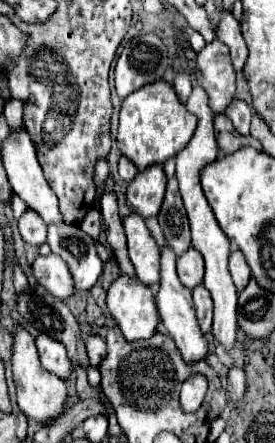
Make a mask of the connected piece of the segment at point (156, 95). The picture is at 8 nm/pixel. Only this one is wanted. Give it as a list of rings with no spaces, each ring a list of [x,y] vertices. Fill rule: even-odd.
[[[159,80],[135,90],[123,100],[117,130],[117,148],[139,170],[145,170],[151,164],[163,164],[165,160],[177,156],[177,152],[181,152],[191,140],[195,128],[197,118],[179,102],[173,86],[165,80]]]

